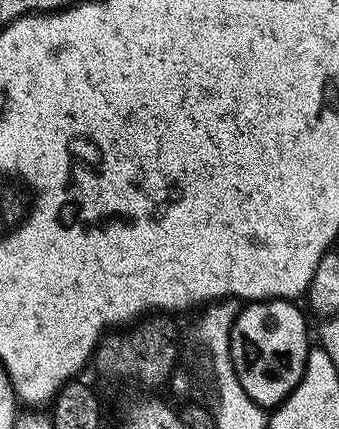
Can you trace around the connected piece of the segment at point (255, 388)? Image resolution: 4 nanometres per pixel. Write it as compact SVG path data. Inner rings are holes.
M290 299L243 304L232 327L230 358L236 379L240 379L240 387L248 391L250 398L267 411L281 405L286 396L302 382L312 348L310 333L306 330L307 314L302 314L294 305L297 304Z

